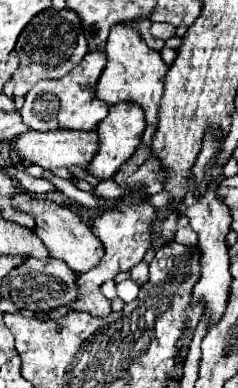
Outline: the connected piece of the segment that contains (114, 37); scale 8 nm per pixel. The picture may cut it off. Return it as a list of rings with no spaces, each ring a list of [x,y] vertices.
[[[115,24],[107,38],[107,66],[97,82],[97,98],[103,102],[135,102],[143,106],[147,124],[157,124],[159,100],[163,96],[163,78],[169,66],[163,62],[161,54],[151,50],[135,28],[127,24]]]

